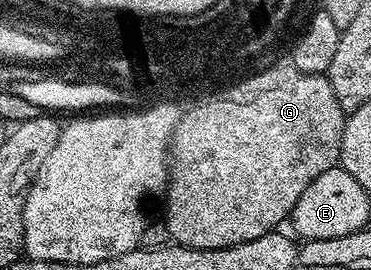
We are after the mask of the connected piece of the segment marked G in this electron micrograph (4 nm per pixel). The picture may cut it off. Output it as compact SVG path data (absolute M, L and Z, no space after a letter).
M287 66L286 75L252 75L243 80L242 89L237 89L229 96L221 97L215 102L200 106L197 110L188 114L184 123L176 131L176 157L170 163L168 177L168 234L171 242L180 244L181 247L190 249L218 249L219 247L236 247L239 243L254 241L266 233L277 230L280 222L287 220L292 214L294 205L298 205L298 197L306 193L306 185L314 181L314 177L322 177L326 169L337 166L340 161L342 149L342 133L346 113L342 105L338 105L338 97L334 97L334 89L330 85L327 74L315 75L314 73L302 73L297 67Z

